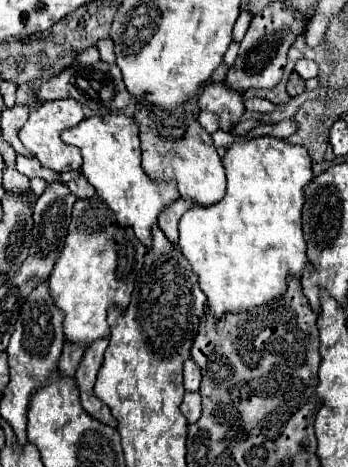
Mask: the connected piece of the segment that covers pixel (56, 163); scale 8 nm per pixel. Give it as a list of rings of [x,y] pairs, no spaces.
[[[74,98],[44,102],[44,104],[38,104],[36,108],[30,110],[30,118],[28,118],[28,122],[22,126],[22,130],[20,130],[20,140],[22,140],[22,144],[26,146],[26,150],[40,160],[42,166],[52,168],[52,170],[56,170],[56,172],[80,170],[80,166],[82,166],[80,150],[78,150],[76,146],[64,144],[62,138],[60,138],[60,134],[62,134],[66,128],[78,126],[82,120],[84,120],[82,106],[80,106]]]

